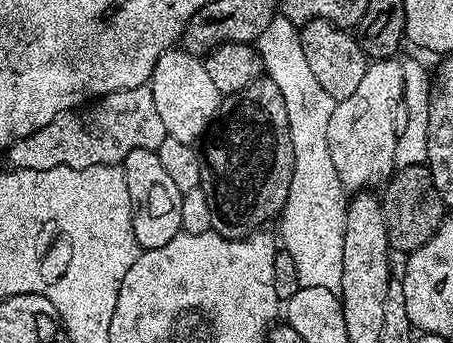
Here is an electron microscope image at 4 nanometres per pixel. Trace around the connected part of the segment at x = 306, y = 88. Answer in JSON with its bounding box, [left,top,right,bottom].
[256,18,348,292]

